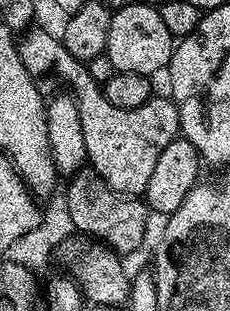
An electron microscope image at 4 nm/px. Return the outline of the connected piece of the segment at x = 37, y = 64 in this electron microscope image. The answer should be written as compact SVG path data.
M39 26L28 27L17 39L19 56L29 77L44 93L58 92L59 83L68 87L64 88L74 99L77 113L81 113L81 129L85 132L85 153L90 170L97 172L109 189L117 189L117 193L122 195L142 196L157 165L157 157L161 157L169 141L180 138L179 111L174 102L167 97L153 97L145 105L137 105L137 109L117 109L117 105L103 96L101 84L93 81L87 72L86 62L73 57L58 34L50 35Z

